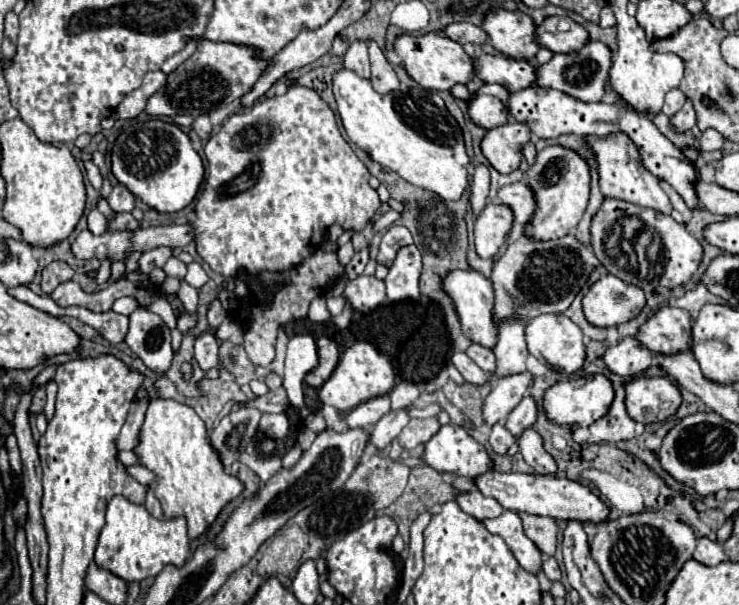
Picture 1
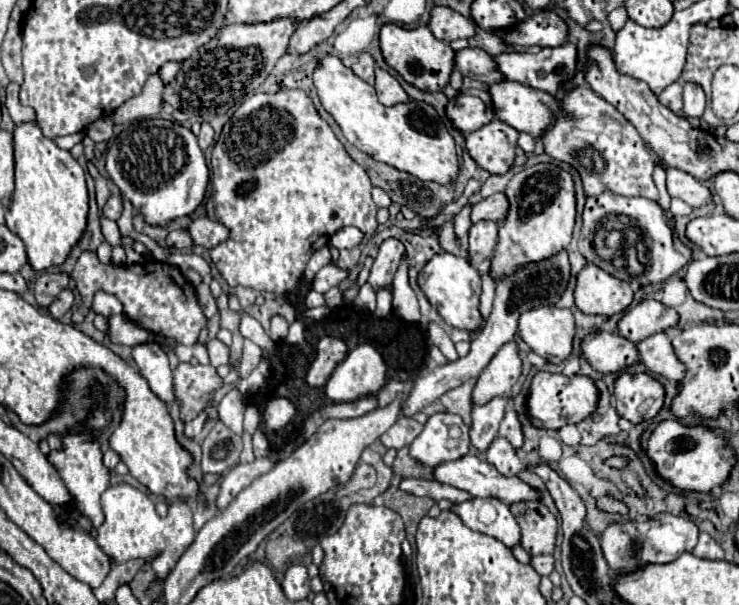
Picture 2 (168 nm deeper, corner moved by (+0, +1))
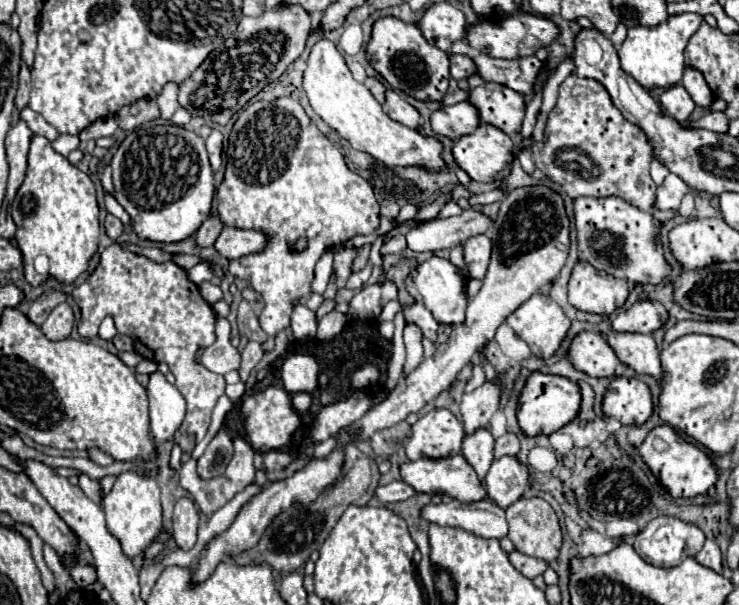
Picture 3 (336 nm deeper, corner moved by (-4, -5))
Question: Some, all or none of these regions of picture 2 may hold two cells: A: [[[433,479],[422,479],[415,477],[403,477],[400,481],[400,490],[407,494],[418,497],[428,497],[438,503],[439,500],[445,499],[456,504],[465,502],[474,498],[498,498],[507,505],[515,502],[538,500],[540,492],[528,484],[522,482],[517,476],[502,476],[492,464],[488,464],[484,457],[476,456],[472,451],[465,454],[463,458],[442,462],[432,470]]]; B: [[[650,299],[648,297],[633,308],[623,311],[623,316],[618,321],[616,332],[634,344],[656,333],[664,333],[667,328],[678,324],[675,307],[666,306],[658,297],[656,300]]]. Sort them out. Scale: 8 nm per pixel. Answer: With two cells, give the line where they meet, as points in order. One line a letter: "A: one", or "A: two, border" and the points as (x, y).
A: two, border (433, 479), (464, 489), (473, 496)
B: one

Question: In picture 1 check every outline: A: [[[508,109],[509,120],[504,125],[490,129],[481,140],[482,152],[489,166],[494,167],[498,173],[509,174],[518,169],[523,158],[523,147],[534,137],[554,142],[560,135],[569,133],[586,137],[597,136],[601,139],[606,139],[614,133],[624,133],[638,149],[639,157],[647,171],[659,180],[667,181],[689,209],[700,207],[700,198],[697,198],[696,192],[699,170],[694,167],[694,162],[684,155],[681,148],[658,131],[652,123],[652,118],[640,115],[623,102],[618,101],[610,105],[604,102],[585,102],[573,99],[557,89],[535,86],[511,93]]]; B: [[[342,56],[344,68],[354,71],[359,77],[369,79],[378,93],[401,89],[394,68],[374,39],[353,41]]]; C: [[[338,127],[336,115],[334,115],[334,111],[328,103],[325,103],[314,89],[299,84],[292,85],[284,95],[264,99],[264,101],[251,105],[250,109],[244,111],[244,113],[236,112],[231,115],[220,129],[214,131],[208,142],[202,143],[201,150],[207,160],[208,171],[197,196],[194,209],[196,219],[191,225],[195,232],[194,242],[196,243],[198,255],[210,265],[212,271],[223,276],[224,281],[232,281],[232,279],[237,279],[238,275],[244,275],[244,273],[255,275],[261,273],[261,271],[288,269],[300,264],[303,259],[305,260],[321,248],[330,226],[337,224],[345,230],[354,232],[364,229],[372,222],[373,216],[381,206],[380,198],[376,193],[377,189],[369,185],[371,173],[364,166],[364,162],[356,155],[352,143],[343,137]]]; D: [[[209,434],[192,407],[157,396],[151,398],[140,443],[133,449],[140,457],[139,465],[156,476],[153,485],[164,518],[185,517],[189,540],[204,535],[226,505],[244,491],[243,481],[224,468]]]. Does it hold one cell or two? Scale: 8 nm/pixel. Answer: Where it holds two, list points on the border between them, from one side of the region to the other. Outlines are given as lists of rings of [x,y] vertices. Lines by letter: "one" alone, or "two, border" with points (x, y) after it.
A: two, border (510, 117), (523, 122), (534, 136)
B: two, border (367, 41), (366, 45), (370, 64), (369, 78)
C: one
D: one

